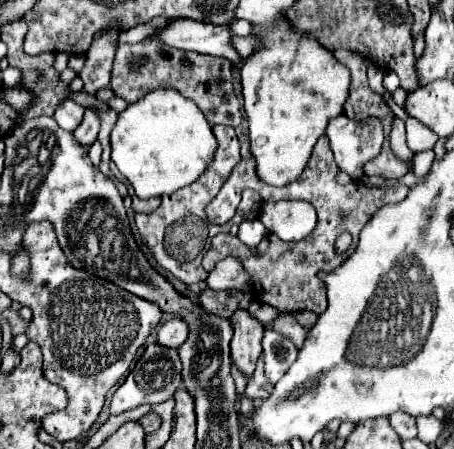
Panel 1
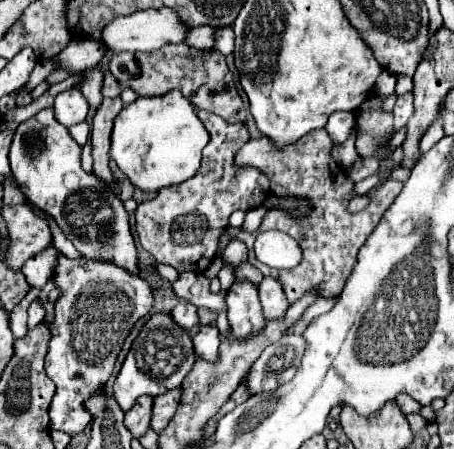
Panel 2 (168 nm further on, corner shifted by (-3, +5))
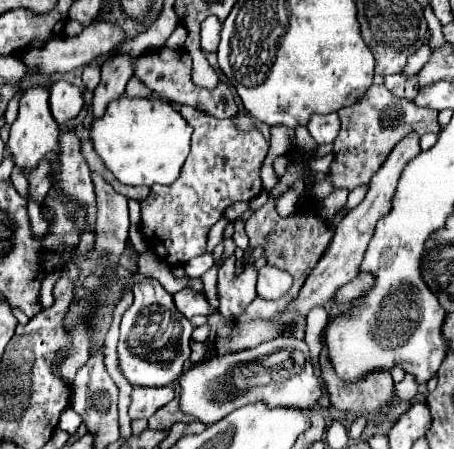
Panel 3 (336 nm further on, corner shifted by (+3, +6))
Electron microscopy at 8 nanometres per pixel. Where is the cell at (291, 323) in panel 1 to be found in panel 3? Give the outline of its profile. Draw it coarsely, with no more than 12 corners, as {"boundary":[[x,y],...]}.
{"boundary":[[275,266],[259,270],[257,294],[277,300],[291,288],[289,272]]}

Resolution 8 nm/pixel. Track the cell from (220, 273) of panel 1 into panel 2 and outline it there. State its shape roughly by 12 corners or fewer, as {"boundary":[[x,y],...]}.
{"boundary":[[237,241],[225,247],[221,259],[237,271],[247,263],[247,247]]}

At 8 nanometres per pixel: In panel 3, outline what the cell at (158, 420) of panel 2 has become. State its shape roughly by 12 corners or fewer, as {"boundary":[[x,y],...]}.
{"boundary":[[179,398],[149,418],[151,430],[169,430],[175,422],[189,422]]}

